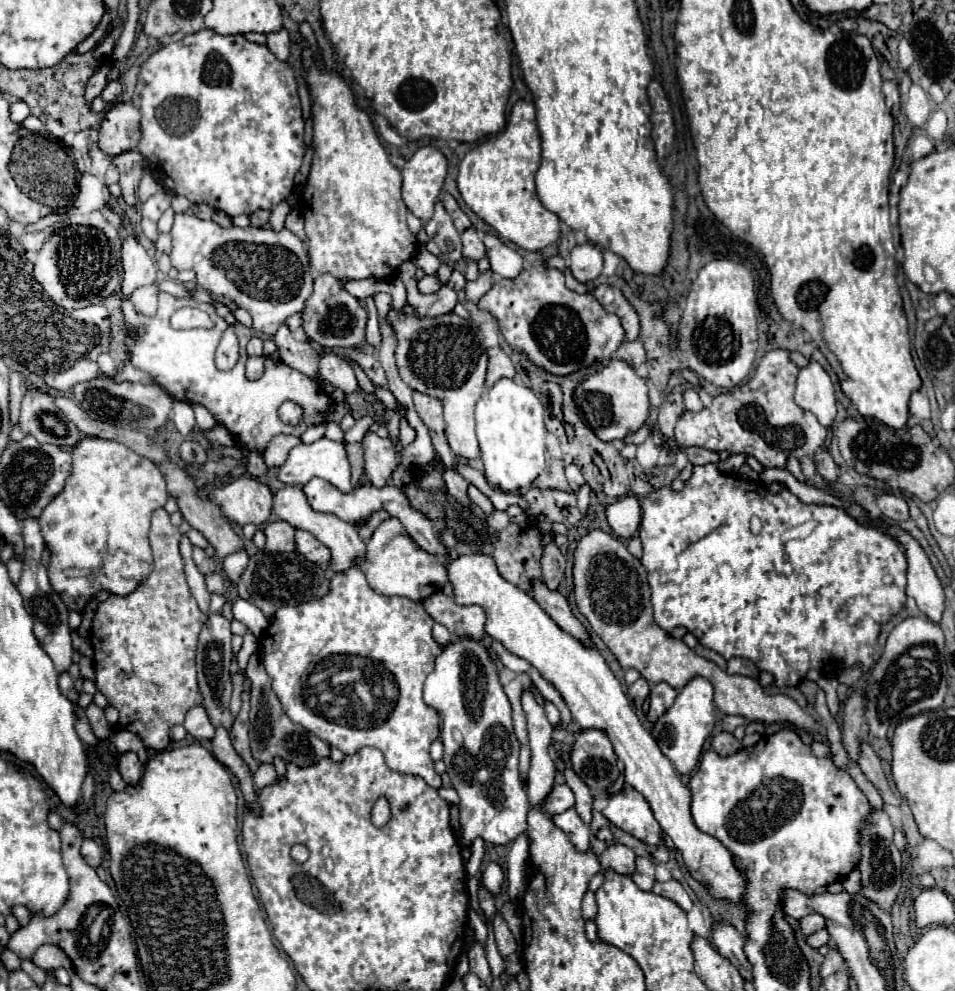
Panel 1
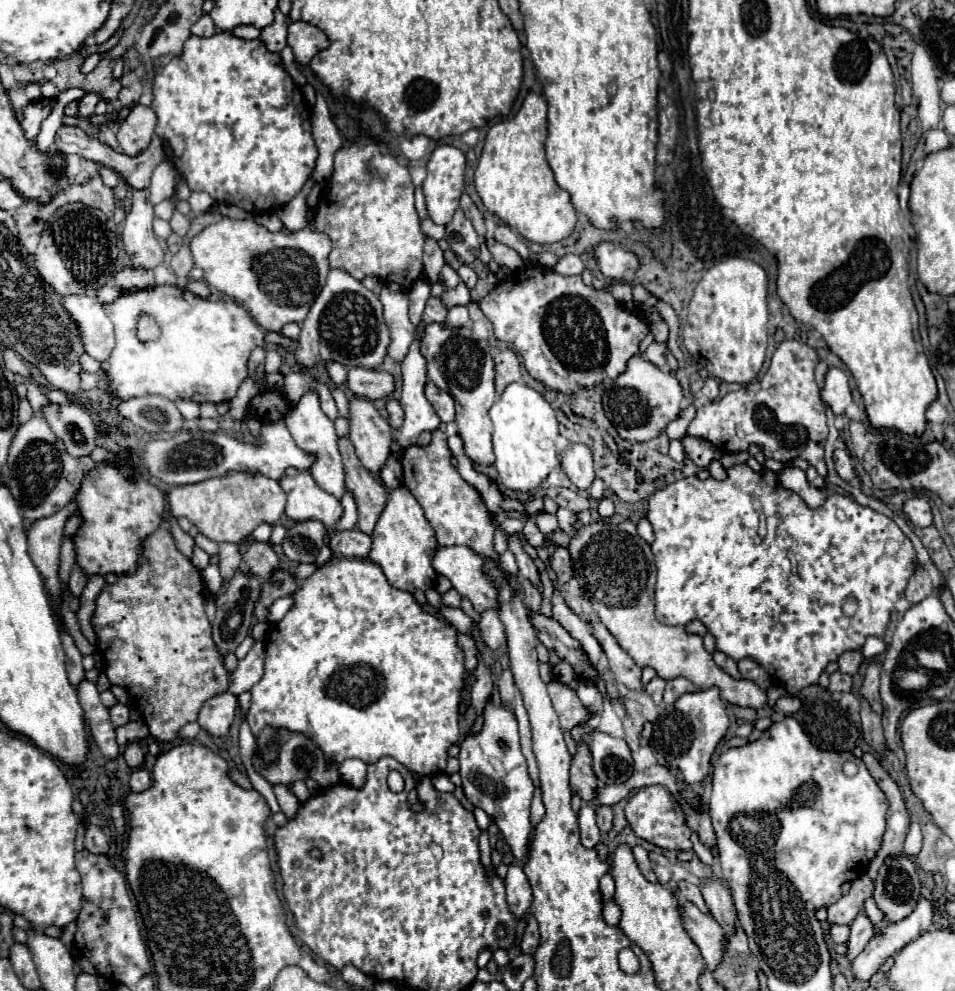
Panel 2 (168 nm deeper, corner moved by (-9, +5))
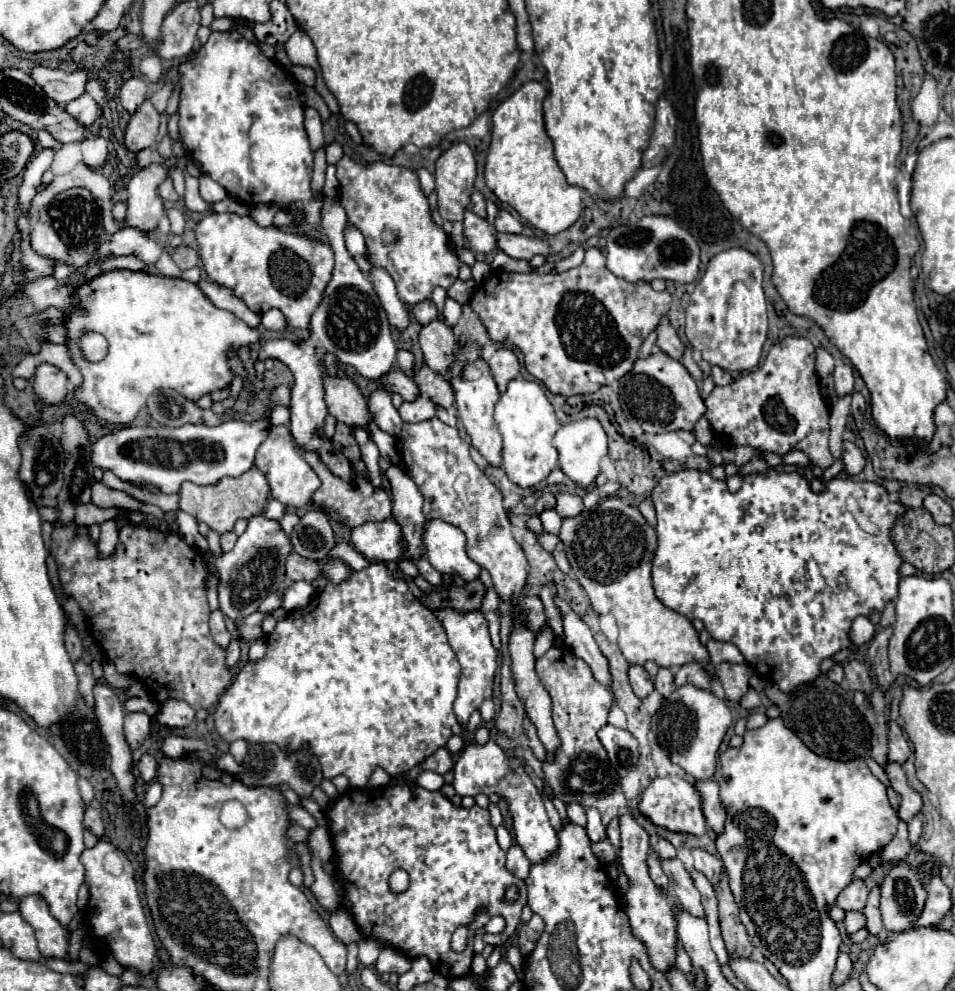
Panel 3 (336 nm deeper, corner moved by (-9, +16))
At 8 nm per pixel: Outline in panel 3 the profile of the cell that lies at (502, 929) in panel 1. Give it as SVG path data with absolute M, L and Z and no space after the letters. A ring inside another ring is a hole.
M512 844L506 852L506 868L508 872L512 872L514 876L518 878L526 878L528 872L530 872L530 860L526 858L524 850L518 846L518 844Z

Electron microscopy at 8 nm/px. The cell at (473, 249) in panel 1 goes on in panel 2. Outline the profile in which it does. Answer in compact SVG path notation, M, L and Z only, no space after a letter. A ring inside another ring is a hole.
M492 237L486 239L486 245L488 245L488 251L492 253L492 257L494 257L494 261L496 261L498 265L506 265L506 267L510 267L510 269L518 269L518 267L524 265L524 261L516 255L516 251L512 251L510 247L506 247L506 245L498 243L498 241L494 241Z

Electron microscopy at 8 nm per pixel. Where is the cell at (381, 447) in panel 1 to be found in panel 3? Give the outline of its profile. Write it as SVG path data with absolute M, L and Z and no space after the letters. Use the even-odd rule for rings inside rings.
M324 372L324 392L328 414L338 422L348 424L350 428L366 428L366 424L372 420L368 412L368 400L362 396L352 378L330 376Z

